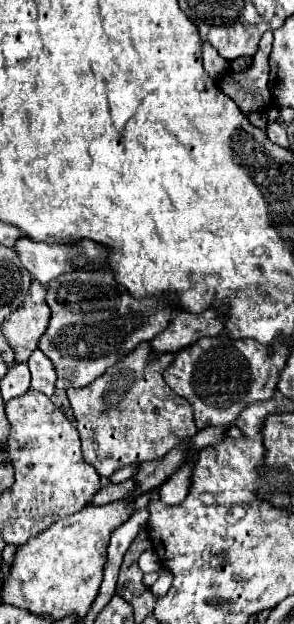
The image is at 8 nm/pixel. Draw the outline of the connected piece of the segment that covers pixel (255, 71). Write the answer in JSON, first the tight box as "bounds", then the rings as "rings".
{"bounds":[219,33,273,115],"rings":[[[263,33],[259,47],[261,55],[257,53],[253,57],[253,65],[247,71],[229,71],[219,79],[219,87],[223,93],[227,93],[237,107],[241,109],[243,115],[251,115],[257,111],[263,111],[271,105],[271,93],[267,87],[269,79],[269,49],[271,49],[273,33]]]}

